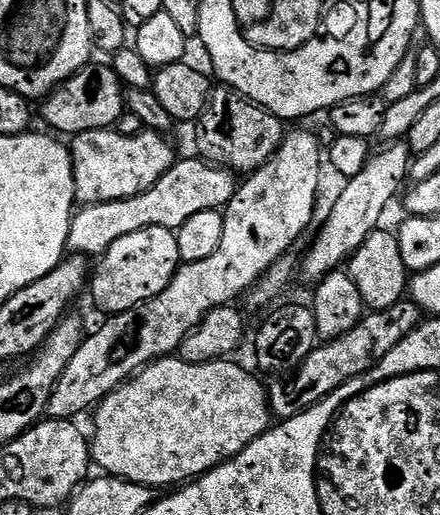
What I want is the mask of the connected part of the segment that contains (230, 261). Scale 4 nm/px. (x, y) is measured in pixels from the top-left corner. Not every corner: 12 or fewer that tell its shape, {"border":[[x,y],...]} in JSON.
{"border":[[307,128],[237,188],[210,259],[89,332],[47,416],[79,418],[251,290],[316,213]]}

